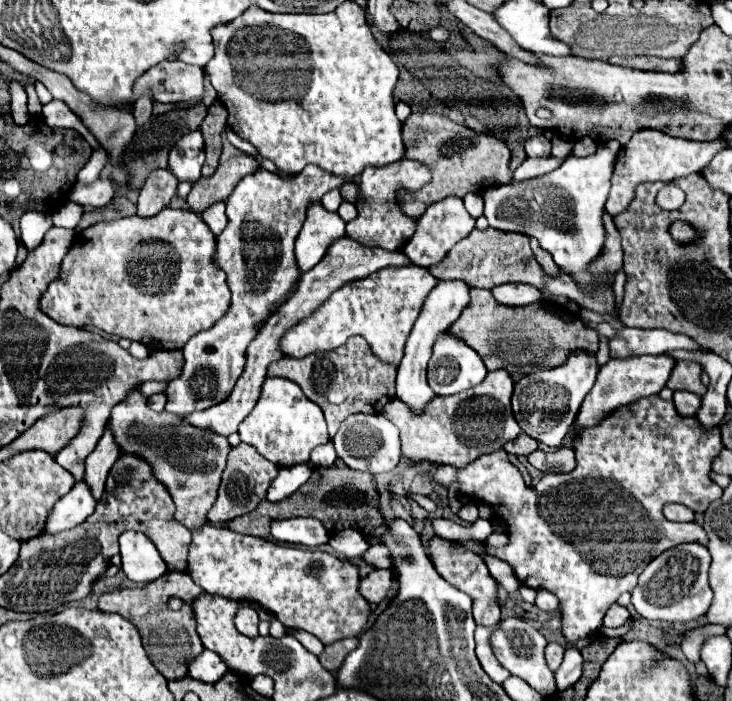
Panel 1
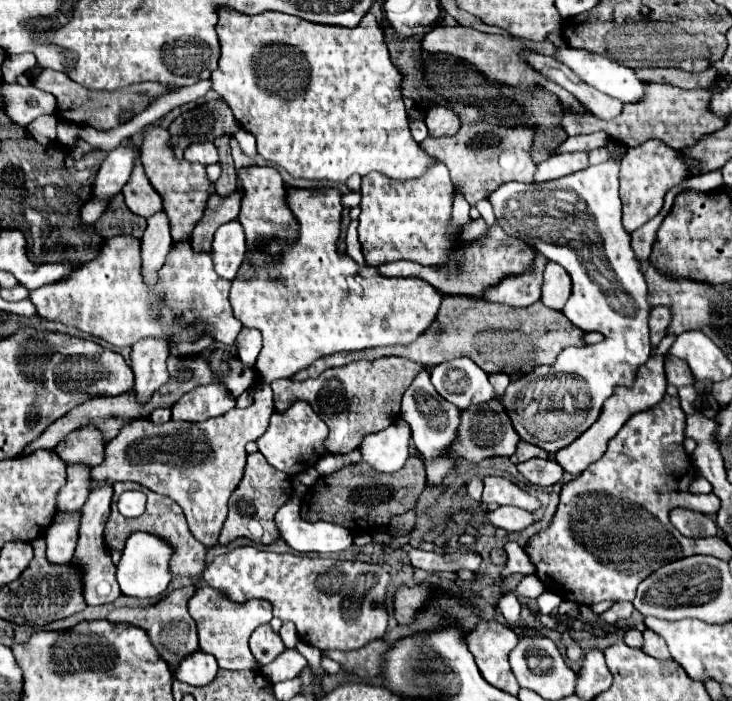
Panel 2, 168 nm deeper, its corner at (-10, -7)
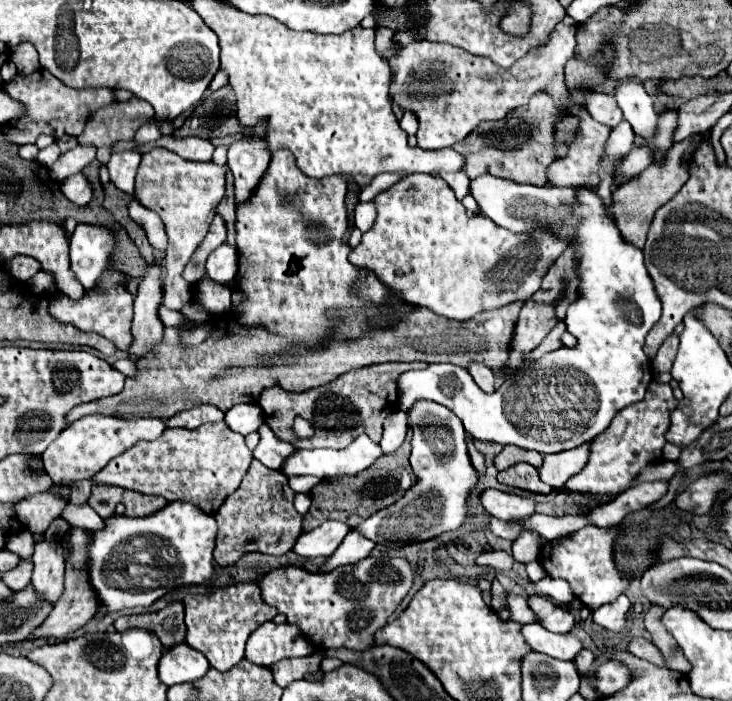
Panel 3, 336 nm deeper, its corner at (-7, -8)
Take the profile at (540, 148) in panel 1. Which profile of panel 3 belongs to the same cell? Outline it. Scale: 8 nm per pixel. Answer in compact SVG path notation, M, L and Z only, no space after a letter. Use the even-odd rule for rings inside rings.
M583 88L581 94L583 94L585 104L587 104L585 108L589 110L589 114L597 122L613 128L613 126L617 126L623 120L623 112L619 110L619 106L617 106L613 96L597 92L597 90L589 90L589 88Z

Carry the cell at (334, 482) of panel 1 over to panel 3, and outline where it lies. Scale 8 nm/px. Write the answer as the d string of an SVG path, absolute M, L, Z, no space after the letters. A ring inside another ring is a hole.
M411 434L403 442L403 446L393 452L391 456L381 456L373 466L363 470L357 476L341 476L341 478L327 478L321 480L313 490L311 490L311 508L303 516L303 530L309 532L311 528L317 528L325 520L339 520L345 522L347 526L355 528L361 524L367 516L373 512L387 508L395 504L401 494L405 494L413 484L415 484L415 474L409 466L409 452L411 452ZM351 492L351 498L349 498Z

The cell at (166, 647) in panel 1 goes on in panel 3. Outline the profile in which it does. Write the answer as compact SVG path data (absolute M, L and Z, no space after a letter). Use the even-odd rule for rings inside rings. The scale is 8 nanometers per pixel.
M171 602L159 612L121 616L115 620L115 630L123 632L129 628L143 628L147 632L153 632L161 640L161 644L169 650L175 644L185 642L187 626L183 622L183 604Z

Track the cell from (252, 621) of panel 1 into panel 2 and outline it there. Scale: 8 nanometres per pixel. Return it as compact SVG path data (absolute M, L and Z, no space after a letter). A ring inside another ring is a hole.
M260 625L250 637L250 651L260 667L266 663L272 663L284 649L286 647L280 635L274 633L270 625Z

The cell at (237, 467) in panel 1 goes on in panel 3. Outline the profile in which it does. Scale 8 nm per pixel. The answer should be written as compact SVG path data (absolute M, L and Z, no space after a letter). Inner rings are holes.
M253 460L241 486L227 496L223 506L215 512L219 526L213 550L215 562L219 566L231 566L247 552L265 552L273 556L289 552L301 532L303 520L303 516L293 508L293 496L295 492L289 488L283 472L265 468L259 460Z

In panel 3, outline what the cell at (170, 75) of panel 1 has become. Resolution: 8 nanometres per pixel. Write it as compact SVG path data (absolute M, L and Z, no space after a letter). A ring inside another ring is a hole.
M37 70L29 76L17 74L11 82L3 84L3 88L11 98L19 100L27 108L25 116L1 126L1 132L7 134L9 142L15 142L15 144L33 144L37 140L37 136L43 132L45 134L51 132L55 138L59 138L61 132L71 134L71 136L79 136L91 114L95 114L99 108L115 102L111 88L75 90L75 88L65 86L61 80L57 80L51 72L45 72L45 70Z

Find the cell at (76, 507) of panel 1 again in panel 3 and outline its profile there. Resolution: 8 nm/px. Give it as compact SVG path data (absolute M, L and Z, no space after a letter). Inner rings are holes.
M39 542L35 544L33 554L33 586L49 602L57 602L63 592L63 574L65 574L65 550L61 542Z

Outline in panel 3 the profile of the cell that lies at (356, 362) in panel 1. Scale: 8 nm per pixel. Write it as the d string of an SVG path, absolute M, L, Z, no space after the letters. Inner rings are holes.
M385 362L373 364L361 370L351 370L339 376L335 382L319 388L311 388L305 392L285 392L279 386L265 388L259 396L259 406L265 412L265 422L273 428L273 432L281 440L289 440L289 426L293 418L301 414L307 418L313 428L315 436L299 442L297 448L345 448L349 446L359 434L367 434L373 442L381 440L381 430L385 418L399 410L399 392L397 392L397 378L407 370L425 368L425 362ZM363 388L363 392L355 392ZM345 404L345 406L343 406Z

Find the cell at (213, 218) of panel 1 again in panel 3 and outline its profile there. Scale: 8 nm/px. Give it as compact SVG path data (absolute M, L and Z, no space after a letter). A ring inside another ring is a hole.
M223 242L207 258L207 276L219 284L233 282L237 276L237 248Z

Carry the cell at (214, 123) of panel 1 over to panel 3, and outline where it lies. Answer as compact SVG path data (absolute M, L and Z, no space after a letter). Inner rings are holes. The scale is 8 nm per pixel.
M227 172L227 190L217 206L217 214L223 216L227 224L227 242L235 244L235 200L233 200L233 176Z

